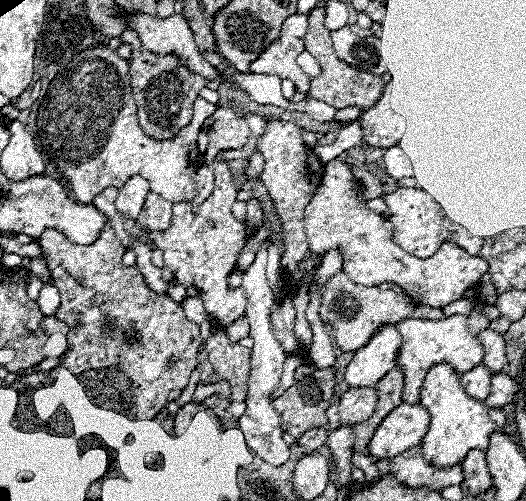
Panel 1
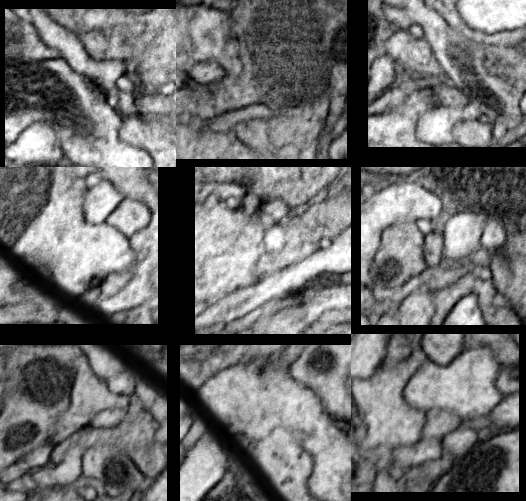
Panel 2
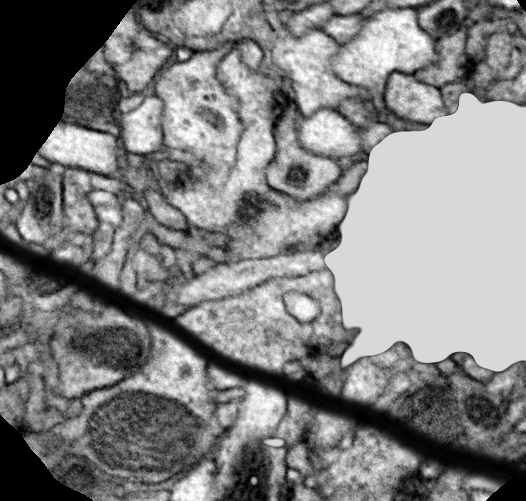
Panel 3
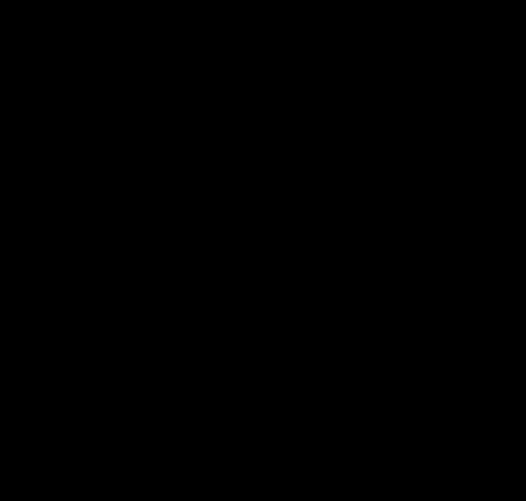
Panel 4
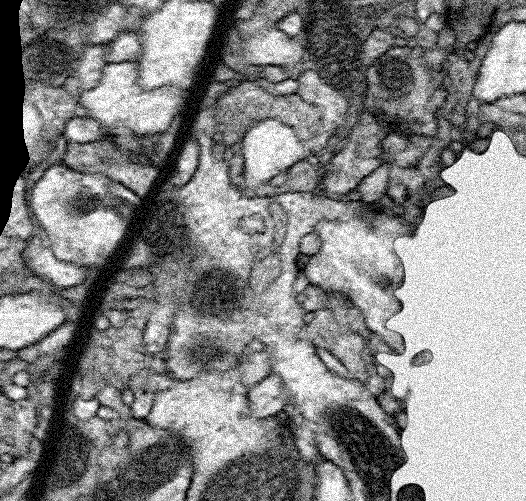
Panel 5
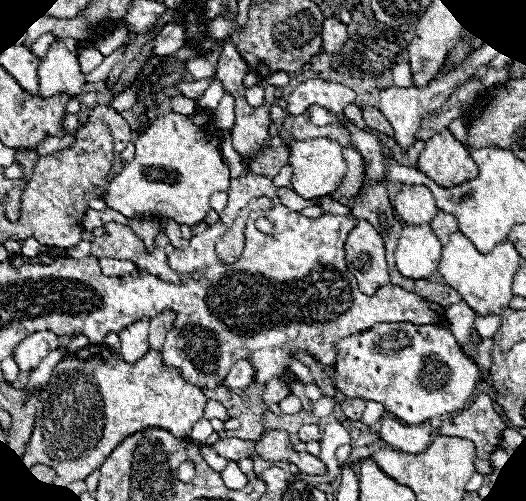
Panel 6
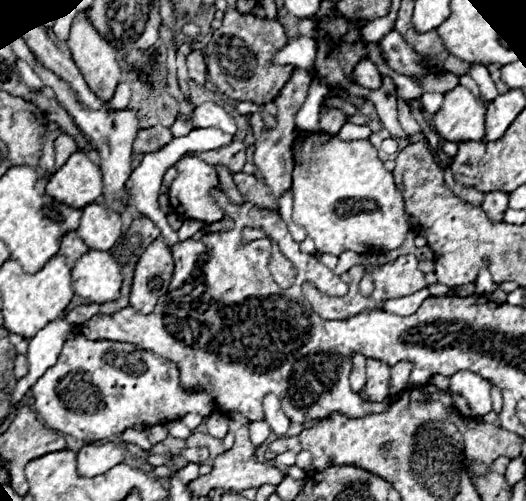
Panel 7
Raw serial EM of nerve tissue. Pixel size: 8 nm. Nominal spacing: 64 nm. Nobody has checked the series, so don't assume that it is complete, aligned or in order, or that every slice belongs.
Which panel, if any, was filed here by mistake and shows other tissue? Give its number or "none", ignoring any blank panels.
none

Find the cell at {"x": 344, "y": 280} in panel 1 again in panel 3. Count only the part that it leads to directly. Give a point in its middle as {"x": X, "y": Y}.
{"x": 301, "y": 174}

